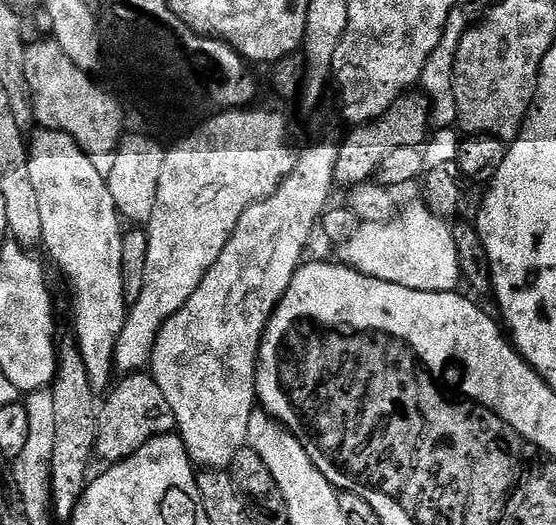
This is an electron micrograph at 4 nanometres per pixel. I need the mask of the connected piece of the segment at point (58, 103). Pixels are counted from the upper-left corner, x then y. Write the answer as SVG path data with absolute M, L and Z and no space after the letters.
M51 41L27 45L25 52L25 78L27 89L32 93L35 121L45 129L61 131L81 145L84 152L111 155L117 148L122 129L122 106L111 94L98 96L96 90L84 80L83 71L66 74L57 65L61 51Z

